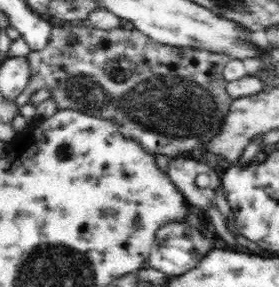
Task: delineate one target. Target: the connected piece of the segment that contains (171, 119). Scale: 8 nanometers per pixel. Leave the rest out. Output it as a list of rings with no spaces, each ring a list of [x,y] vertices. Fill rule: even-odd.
[[[54,20],[52,25],[52,36],[49,43],[47,43],[41,50],[31,51],[26,56],[28,62],[31,78],[28,80],[25,92],[23,94],[33,94],[38,90],[50,90],[50,98],[53,98],[57,103],[58,110],[79,110],[85,114],[95,115],[95,117],[111,119],[124,138],[135,140],[148,154],[153,156],[162,154],[171,159],[182,157],[187,154],[188,151],[194,151],[195,148],[205,150],[205,144],[215,138],[223,126],[224,116],[229,110],[231,102],[234,98],[231,98],[226,91],[226,80],[222,75],[225,64],[231,60],[231,56],[225,53],[213,53],[207,51],[207,49],[193,49],[193,47],[177,47],[171,45],[162,45],[154,40],[151,40],[146,34],[143,34],[140,30],[132,29],[126,30],[121,27],[113,28],[111,30],[101,30],[98,28],[88,28],[81,26],[73,21],[61,22]]]

